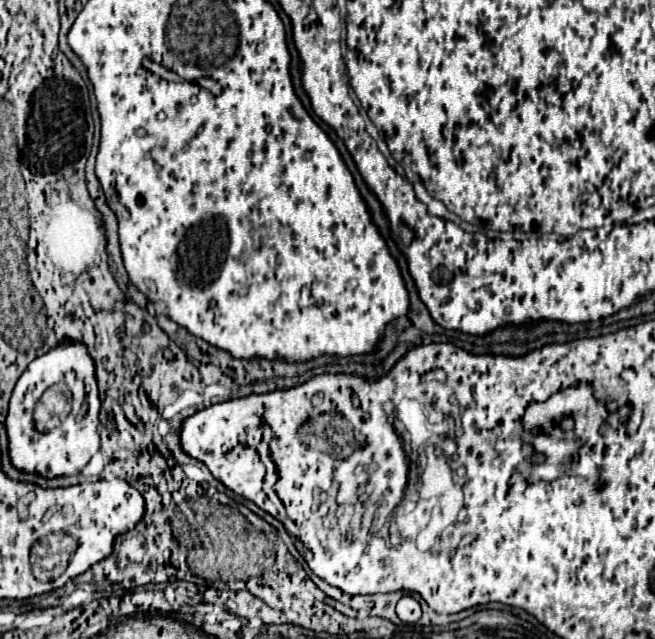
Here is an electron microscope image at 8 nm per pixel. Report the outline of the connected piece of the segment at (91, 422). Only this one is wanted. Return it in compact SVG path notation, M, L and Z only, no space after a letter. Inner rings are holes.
M60 344L48 354L30 362L24 374L18 378L16 388L10 398L10 410L6 416L6 432L8 432L8 454L10 462L16 470L26 474L40 474L42 478L58 478L58 476L76 476L80 474L90 458L100 450L98 436L98 386L94 376L94 362L88 356L86 346L82 344ZM64 382L72 392L72 410L62 422L62 426L50 432L38 432L32 426L32 408L44 390L52 384Z

